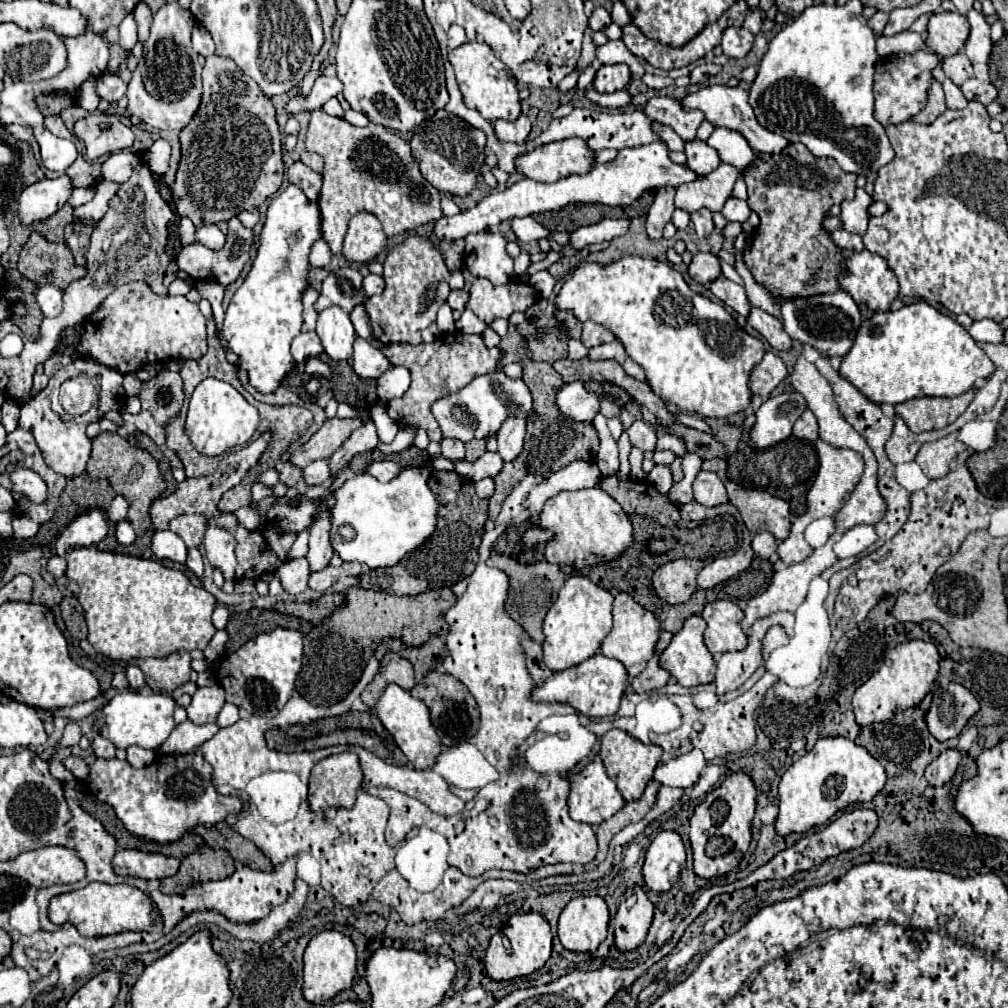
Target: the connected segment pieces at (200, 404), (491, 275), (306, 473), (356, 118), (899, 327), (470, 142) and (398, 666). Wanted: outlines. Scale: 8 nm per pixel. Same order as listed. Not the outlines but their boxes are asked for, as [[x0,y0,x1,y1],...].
[[185,381,259,455],[465,231,515,285],[303,461,329,485],[343,109,369,127],[839,301,993,403],[411,109,485,197],[361,651,415,707]]

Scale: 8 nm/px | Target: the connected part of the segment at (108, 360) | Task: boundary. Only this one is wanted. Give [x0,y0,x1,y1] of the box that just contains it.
[77,283,207,375]

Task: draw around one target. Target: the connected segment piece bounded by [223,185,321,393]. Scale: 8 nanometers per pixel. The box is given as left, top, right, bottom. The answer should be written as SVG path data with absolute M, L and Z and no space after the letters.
M289 185L271 201L257 259L225 311L223 337L229 351L239 357L237 367L247 371L249 385L261 393L273 393L295 365L289 345L303 325L301 295L307 289L307 255L313 241L319 237L321 217L317 205L309 203L301 187Z

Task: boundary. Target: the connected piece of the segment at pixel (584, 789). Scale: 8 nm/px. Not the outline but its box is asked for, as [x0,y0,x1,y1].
[567,759,625,825]

